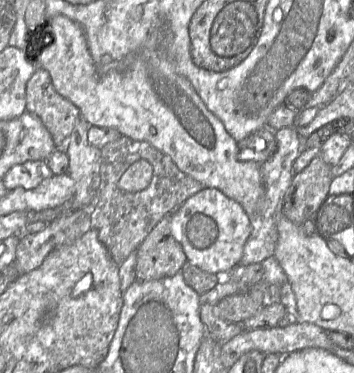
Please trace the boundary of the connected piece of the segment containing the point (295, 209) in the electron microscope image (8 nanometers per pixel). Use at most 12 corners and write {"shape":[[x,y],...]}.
{"shape":[[318,155],[293,177],[281,205],[302,226],[329,196],[331,167]]}

